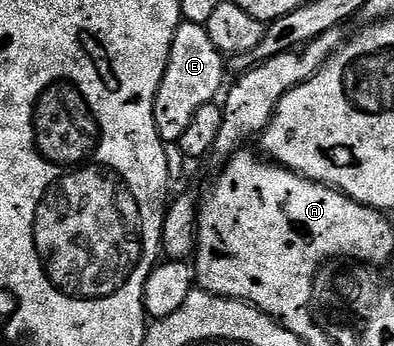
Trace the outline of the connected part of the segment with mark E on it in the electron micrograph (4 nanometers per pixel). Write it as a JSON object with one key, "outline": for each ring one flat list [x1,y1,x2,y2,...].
{"outline":[[185,21,179,26,173,36,165,74,155,95,155,127,162,141,176,143,183,131,187,131,195,111,218,100,226,84,225,65,227,69,226,58,215,47,215,43,211,43,211,35,207,35,204,25]]}

